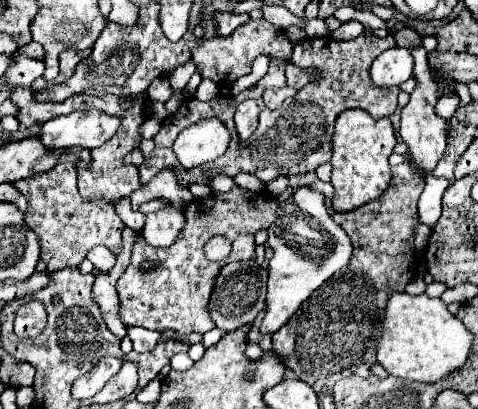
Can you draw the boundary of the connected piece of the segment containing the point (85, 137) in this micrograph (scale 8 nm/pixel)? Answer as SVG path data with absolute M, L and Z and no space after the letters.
M80 110L48 120L42 126L40 138L48 148L80 146L92 150L110 140L118 126L118 116L110 116L98 110Z

